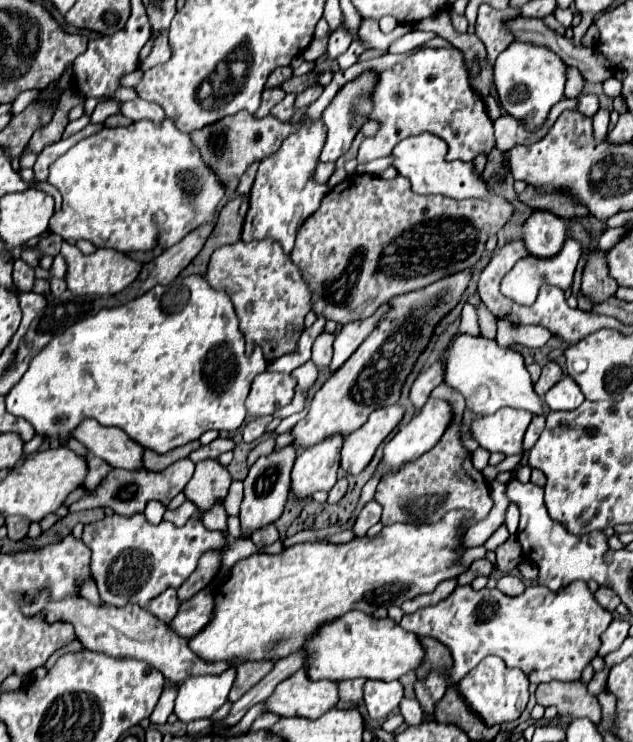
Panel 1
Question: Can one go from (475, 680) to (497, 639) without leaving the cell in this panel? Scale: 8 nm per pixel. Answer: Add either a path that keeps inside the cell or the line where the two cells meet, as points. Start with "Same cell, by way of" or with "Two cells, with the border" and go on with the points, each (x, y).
Two cells, with the border (458, 685), (475, 666), (481, 663), (481, 660), (492, 655), (504, 660), (507, 668), (522, 670), (530, 683)

